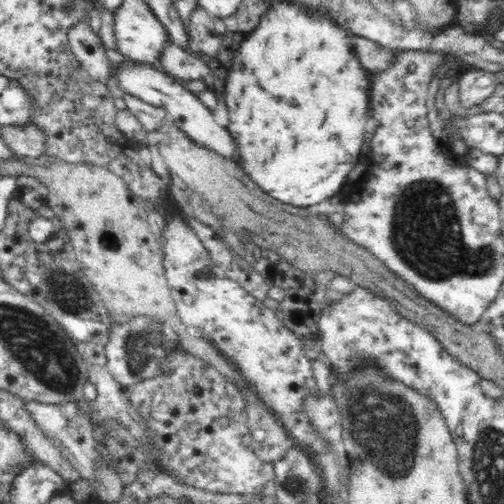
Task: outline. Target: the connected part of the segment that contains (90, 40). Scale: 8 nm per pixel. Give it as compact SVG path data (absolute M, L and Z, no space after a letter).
M85 20L68 29L68 43L76 60L98 82L105 83L112 75L112 65L106 55L106 47L97 32Z

